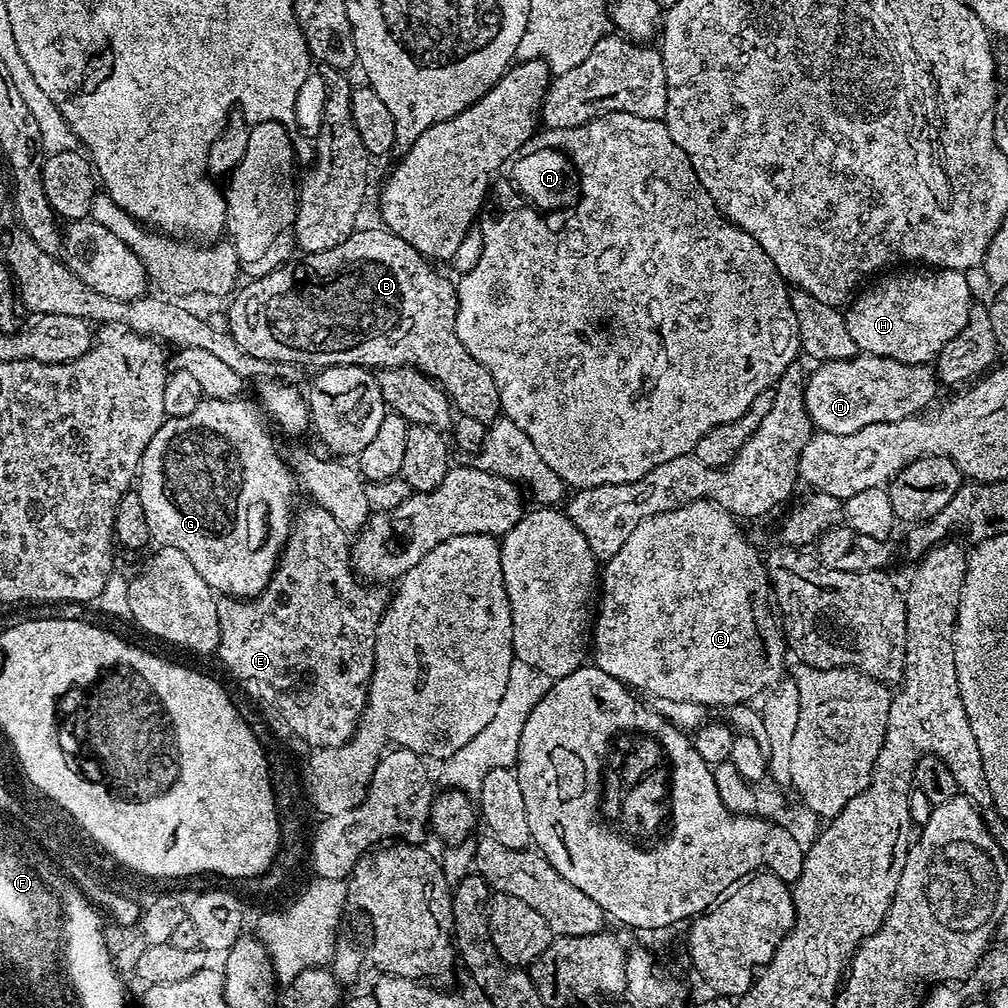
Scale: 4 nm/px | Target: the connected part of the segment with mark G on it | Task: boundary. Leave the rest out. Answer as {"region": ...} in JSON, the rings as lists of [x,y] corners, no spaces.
{"region":[[[205,398],[198,406],[198,410],[186,414],[186,418],[168,418],[164,425],[150,438],[150,446],[140,459],[140,471],[138,473],[138,491],[142,498],[142,511],[146,514],[146,526],[150,526],[152,540],[157,545],[182,550],[186,558],[198,574],[213,590],[213,593],[237,598],[251,598],[258,596],[270,582],[270,578],[276,569],[276,563],[280,560],[280,554],[284,550],[284,544],[288,540],[288,534],[292,531],[294,519],[294,507],[292,508],[292,488],[294,489],[294,477],[292,469],[288,467],[285,457],[276,453],[276,444],[264,425],[264,416],[256,404],[251,404],[245,398],[233,398],[231,400],[209,400]]]}

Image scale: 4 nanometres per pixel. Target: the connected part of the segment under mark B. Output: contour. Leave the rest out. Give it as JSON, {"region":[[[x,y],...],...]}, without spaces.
{"region":[[[383,226],[363,228],[352,232],[338,246],[307,253],[300,265],[287,262],[264,277],[249,279],[248,285],[231,297],[232,305],[226,308],[228,332],[234,342],[259,360],[297,366],[313,364],[316,370],[334,364],[356,364],[369,370],[414,367],[443,388],[459,415],[478,418],[486,426],[491,424],[501,415],[498,386],[494,386],[490,370],[458,338],[456,284],[435,272],[426,257],[414,250],[410,242],[398,238],[398,234]]]}

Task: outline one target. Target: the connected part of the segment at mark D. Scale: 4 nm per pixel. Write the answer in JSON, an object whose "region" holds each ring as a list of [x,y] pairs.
{"region":[[[859,354],[851,360],[817,363],[813,368],[804,382],[806,410],[813,425],[830,434],[854,434],[854,430],[862,430],[862,426],[920,416],[938,389],[935,367],[907,364],[881,356]]]}

